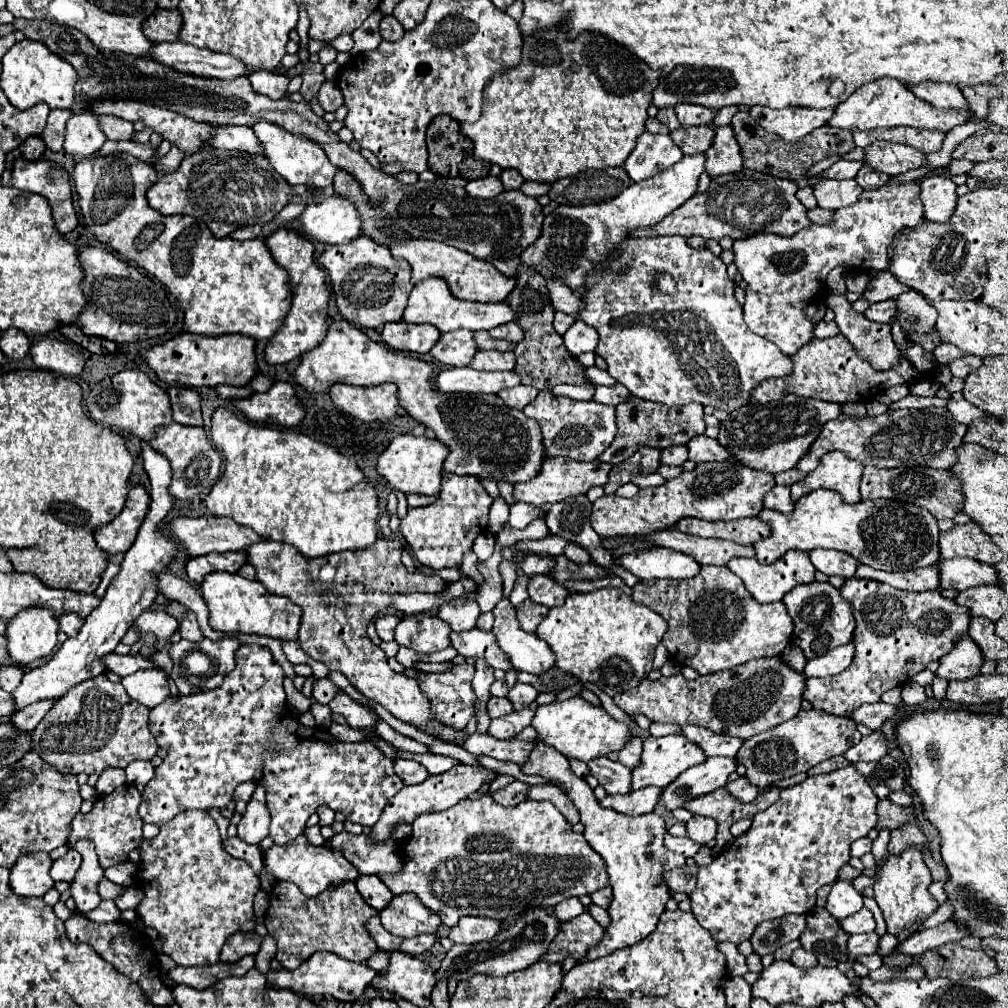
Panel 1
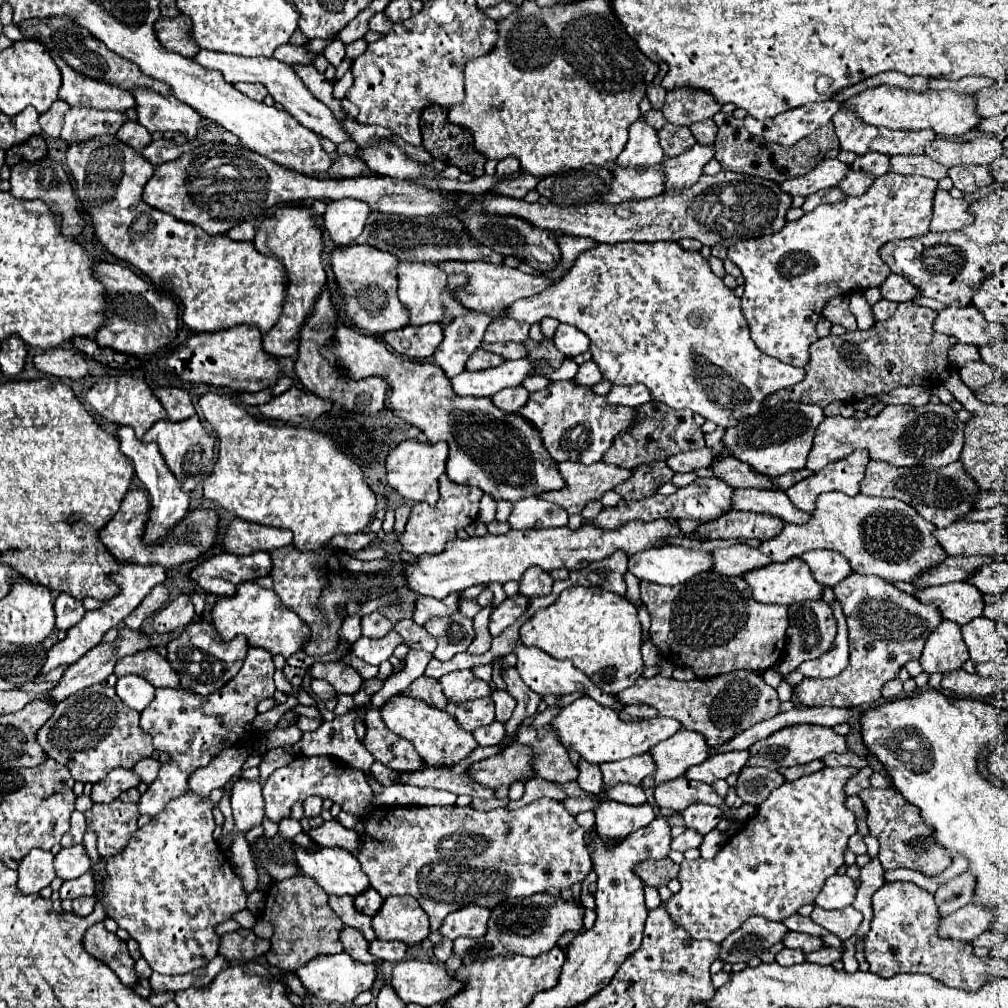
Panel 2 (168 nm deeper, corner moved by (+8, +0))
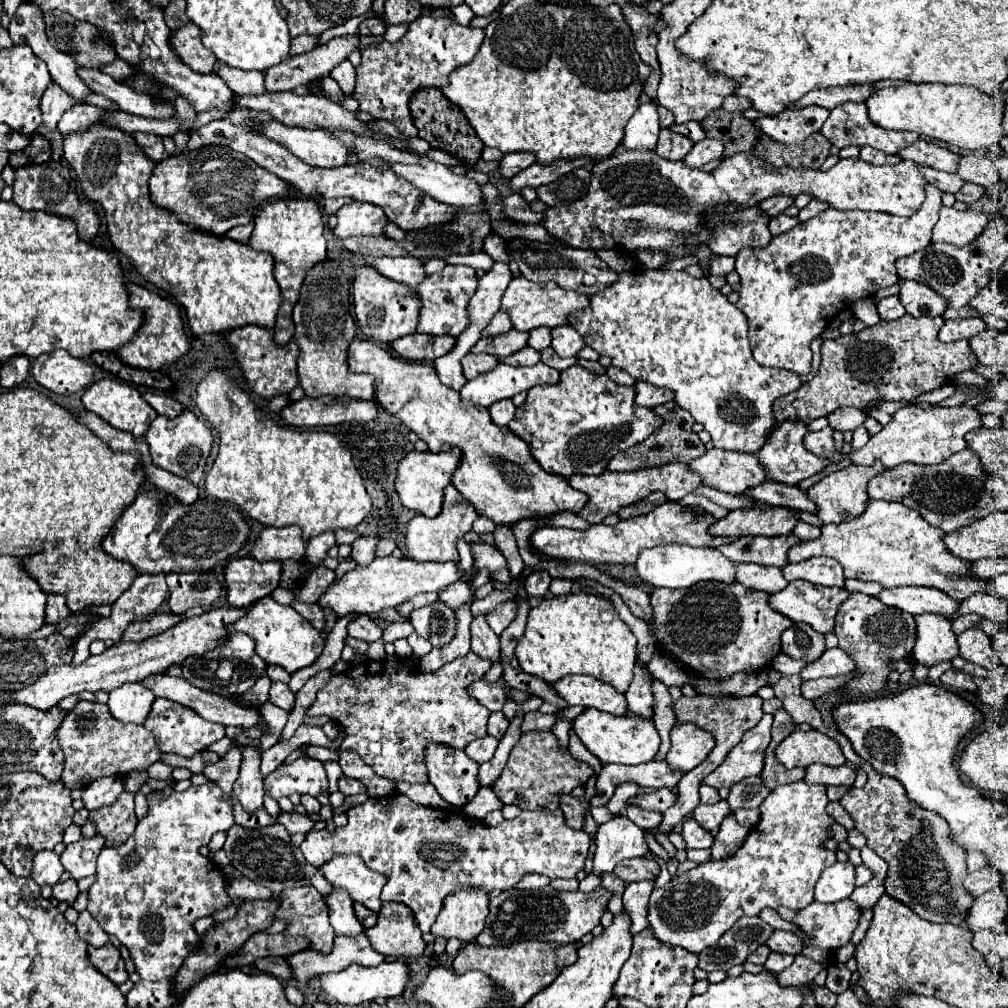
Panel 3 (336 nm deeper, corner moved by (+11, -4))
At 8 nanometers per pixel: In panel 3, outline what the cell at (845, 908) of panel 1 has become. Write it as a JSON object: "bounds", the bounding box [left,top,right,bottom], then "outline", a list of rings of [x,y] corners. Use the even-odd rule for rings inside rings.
{"bounds":[814,863,854,903],"outline":[[[836,863],[830,869],[824,869],[816,881],[814,899],[818,903],[838,903],[848,899],[854,891],[854,867],[850,863]]]}

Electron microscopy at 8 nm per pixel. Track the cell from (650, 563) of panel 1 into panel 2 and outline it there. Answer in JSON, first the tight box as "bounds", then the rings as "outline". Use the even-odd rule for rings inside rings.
{"bounds":[629,545,711,585],"outline":[[[675,545],[639,551],[629,559],[629,573],[657,585],[679,585],[689,581],[693,575],[711,569],[711,553]]]}

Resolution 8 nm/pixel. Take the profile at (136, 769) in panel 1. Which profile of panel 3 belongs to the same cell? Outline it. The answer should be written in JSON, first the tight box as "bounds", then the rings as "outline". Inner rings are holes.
{"bounds":[146,761,172,779],"outline":[[[156,761],[154,765],[150,765],[146,769],[146,773],[148,773],[150,779],[168,779],[170,773],[172,773],[172,767],[166,765],[166,763],[162,763],[162,761]]]}

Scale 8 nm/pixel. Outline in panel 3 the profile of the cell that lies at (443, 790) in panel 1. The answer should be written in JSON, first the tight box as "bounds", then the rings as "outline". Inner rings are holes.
{"bounds":[492,731,592,809],"outline":[[[552,731],[546,733],[524,733],[520,741],[512,747],[508,763],[500,777],[492,783],[492,791],[498,795],[502,803],[514,803],[520,805],[520,809],[556,809],[558,807],[558,795],[560,793],[570,793],[574,787],[584,785],[590,775],[592,767],[580,761],[574,761],[570,753],[562,753],[558,749],[558,739],[554,737]]]}

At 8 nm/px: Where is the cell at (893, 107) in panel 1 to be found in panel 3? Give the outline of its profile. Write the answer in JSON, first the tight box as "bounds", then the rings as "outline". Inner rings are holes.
{"bounds":[868,83,1004,149],"outline":[[[904,83],[898,87],[884,87],[876,91],[868,101],[868,117],[874,125],[882,129],[900,129],[900,131],[916,131],[924,137],[944,141],[962,149],[982,149],[994,143],[1000,143],[1004,137],[1002,129],[1002,113],[1004,101],[994,99],[974,87],[962,85],[916,85]]]}

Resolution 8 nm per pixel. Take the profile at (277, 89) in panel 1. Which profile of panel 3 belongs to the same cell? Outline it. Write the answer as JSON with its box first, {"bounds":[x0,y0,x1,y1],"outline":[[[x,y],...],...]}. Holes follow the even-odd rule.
{"bounds":[218,65,266,95],"outline":[[[220,65],[218,75],[236,95],[262,95],[266,91],[262,71],[242,71],[228,65]]]}

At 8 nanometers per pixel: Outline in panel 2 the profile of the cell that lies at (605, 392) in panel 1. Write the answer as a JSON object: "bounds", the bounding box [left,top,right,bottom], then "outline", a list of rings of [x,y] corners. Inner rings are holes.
{"bounds":[607,385,651,407],"outline":[[[631,385],[631,387],[613,387],[607,395],[607,401],[613,405],[627,405],[627,407],[639,407],[647,401],[651,401],[651,393],[645,385]]]}

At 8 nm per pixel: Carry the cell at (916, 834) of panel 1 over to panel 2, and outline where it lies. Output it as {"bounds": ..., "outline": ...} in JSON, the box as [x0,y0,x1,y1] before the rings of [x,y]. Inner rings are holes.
{"bounds":[859,787,951,877],"outline":[[[867,787],[859,793],[865,811],[867,811],[867,825],[873,837],[881,843],[879,861],[885,871],[891,869],[913,869],[927,877],[941,875],[951,865],[951,855],[935,841],[935,831],[927,825],[919,813],[919,809],[903,799],[903,795],[895,787],[887,789],[873,789]]]}

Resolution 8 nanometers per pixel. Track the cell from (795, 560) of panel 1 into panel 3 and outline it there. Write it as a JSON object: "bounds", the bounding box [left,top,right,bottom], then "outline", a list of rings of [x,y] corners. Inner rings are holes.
{"bounds":[768,581,848,633],"outline":[[[790,581],[780,593],[772,593],[768,605],[792,621],[804,621],[820,633],[834,629],[838,605],[848,597],[846,589],[820,587],[810,581]]]}

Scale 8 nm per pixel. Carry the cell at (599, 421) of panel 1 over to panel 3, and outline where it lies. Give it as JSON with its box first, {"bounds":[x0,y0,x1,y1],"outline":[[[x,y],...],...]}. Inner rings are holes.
{"bounds":[508,365,662,477],"outline":[[[574,365],[560,373],[558,383],[532,387],[508,427],[530,443],[534,459],[548,473],[562,477],[574,473],[600,475],[618,451],[644,441],[662,425],[652,409],[638,407],[632,399],[632,387],[620,387],[606,375],[596,375],[582,365]]]}

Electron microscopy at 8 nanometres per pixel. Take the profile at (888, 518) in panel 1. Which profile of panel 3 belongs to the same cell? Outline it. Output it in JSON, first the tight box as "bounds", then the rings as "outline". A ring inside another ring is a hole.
{"bounds":[788,499,988,601],"outline":[[[870,499],[866,511],[858,517],[844,515],[842,523],[830,523],[822,527],[822,535],[812,541],[800,541],[788,551],[788,563],[800,563],[810,557],[832,557],[844,567],[846,579],[878,581],[884,587],[934,587],[950,597],[964,601],[972,593],[988,591],[988,581],[974,579],[970,575],[970,563],[948,553],[944,541],[944,531],[930,527],[926,519],[902,505]]]}

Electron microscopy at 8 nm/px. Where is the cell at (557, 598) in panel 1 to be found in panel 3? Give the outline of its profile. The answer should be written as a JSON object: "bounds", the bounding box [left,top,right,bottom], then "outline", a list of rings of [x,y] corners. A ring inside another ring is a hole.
{"bounds":[524,571,552,597],"outline":[[[534,571],[526,577],[524,581],[524,589],[528,595],[534,595],[534,597],[544,597],[544,593],[548,591],[550,587],[550,581],[552,577],[548,575],[548,571]]]}

